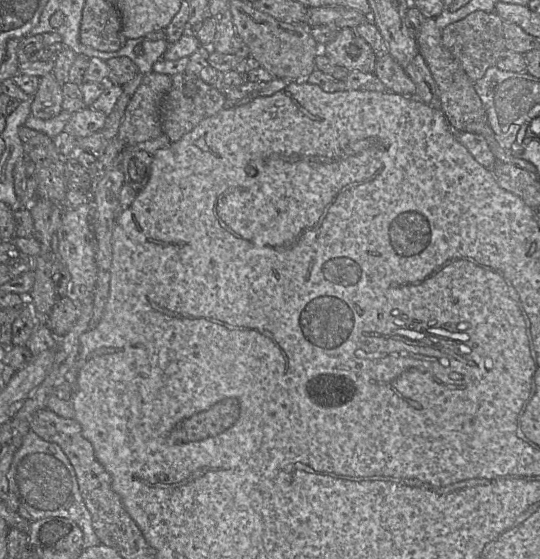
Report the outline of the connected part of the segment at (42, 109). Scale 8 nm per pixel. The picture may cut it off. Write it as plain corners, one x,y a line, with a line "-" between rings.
52,73
40,77
33,95
31,115
42,120
54,118
62,111
62,85

